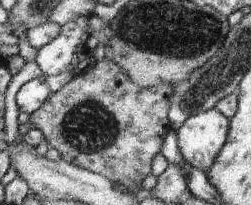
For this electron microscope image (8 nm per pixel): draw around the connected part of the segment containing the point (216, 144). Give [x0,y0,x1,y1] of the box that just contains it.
[178,107,230,175]

